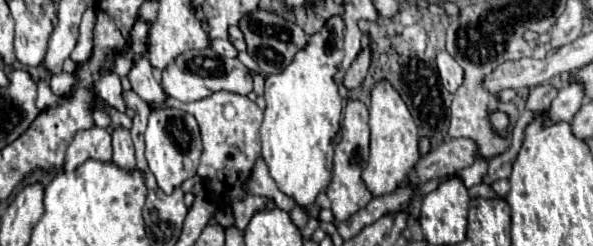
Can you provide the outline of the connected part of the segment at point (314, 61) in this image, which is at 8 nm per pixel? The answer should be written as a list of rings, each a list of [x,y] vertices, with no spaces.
[[[335,16],[329,18],[319,34],[313,34],[303,50],[297,52],[291,66],[287,66],[281,74],[273,74],[265,78],[265,120],[261,124],[261,146],[263,146],[263,160],[269,166],[269,174],[279,186],[279,190],[293,198],[297,206],[301,206],[305,212],[315,206],[317,196],[329,186],[331,174],[333,174],[333,148],[335,148],[335,136],[339,132],[341,122],[341,96],[337,92],[337,84],[333,80],[333,74],[337,72],[337,66],[343,60],[343,18]]]

